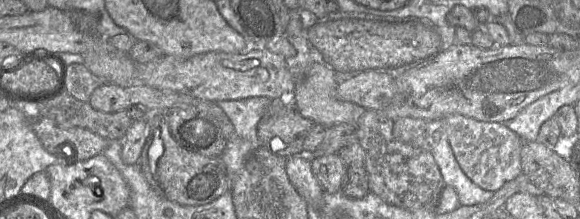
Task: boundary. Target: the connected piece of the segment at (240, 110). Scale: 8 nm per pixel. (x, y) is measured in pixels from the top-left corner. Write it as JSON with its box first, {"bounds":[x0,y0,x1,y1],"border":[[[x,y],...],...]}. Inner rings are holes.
{"bounds":[218,97,273,145],"border":[[[250,97],[240,100],[218,102],[235,127],[238,137],[260,145],[257,135],[258,124],[273,101],[268,97]]]}

